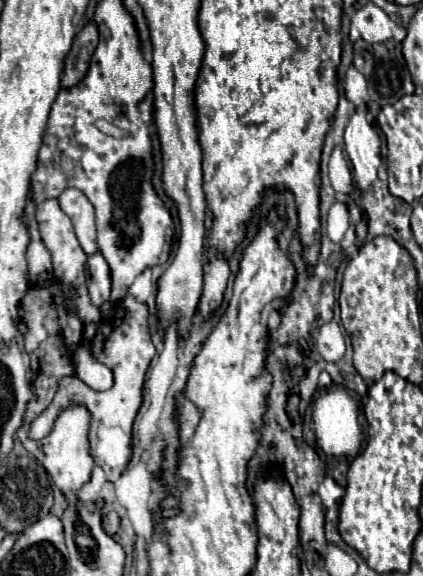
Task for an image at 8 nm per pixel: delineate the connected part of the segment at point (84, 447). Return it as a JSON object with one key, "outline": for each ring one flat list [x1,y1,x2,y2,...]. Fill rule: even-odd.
{"outline":[[78,405,62,409,62,413,56,417,56,421,52,425,52,431,40,441,28,439,28,423,30,423,30,417,24,417,24,425,16,431,16,437,26,447,26,451,30,455,34,455,46,467,52,481,56,483,56,487,62,489,62,493,66,497,76,495,82,489,82,485,90,479,90,473,94,467,94,459,90,455,90,439,88,439,90,411,86,411,86,407,78,407]]}

